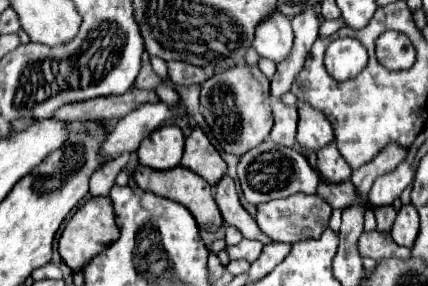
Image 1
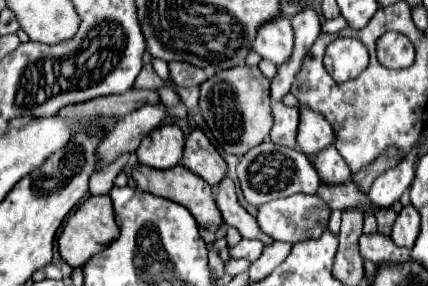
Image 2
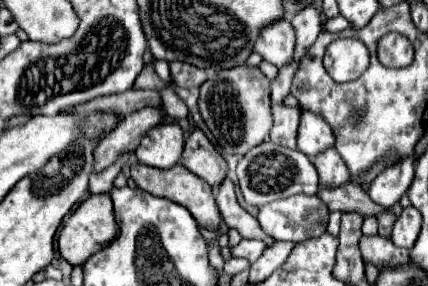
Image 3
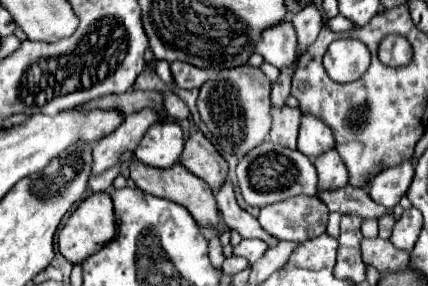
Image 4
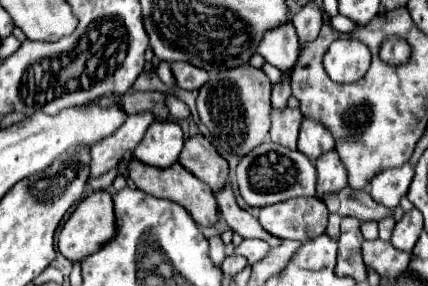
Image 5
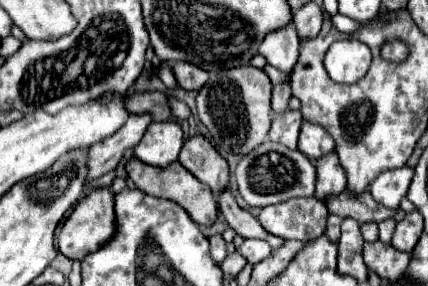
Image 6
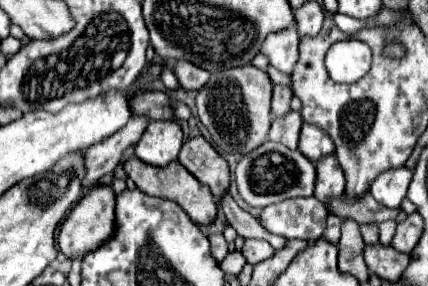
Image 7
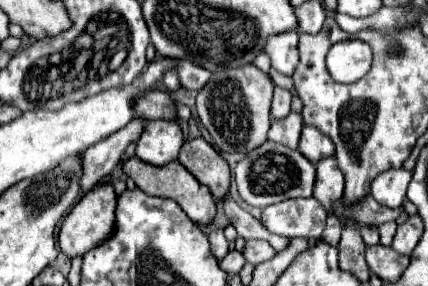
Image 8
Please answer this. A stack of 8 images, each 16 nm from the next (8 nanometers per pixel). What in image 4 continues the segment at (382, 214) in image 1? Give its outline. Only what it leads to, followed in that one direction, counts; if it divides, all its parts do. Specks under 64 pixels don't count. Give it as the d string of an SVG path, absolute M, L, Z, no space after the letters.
M388 214L388 216L380 216L378 220L378 228L380 228L380 238L390 238L392 234L392 228L394 228L394 214Z

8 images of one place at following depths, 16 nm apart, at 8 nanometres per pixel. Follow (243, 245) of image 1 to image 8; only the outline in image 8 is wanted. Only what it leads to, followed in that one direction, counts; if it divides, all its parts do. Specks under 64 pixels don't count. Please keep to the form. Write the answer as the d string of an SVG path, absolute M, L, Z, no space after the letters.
M246 240L246 246L244 246L244 258L250 262L250 264L260 264L260 262L266 262L266 260L270 260L274 254L276 254L276 250L268 244L268 242L264 242L264 240Z

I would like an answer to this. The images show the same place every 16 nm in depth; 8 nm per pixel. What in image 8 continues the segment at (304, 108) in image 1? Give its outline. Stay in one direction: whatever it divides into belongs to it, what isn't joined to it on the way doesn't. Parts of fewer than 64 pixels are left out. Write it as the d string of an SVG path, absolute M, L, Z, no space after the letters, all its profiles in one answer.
M304 126L302 128L302 136L300 136L300 144L298 150L312 162L316 164L320 158L332 156L334 154L334 144L328 136L324 136L318 128L312 126Z

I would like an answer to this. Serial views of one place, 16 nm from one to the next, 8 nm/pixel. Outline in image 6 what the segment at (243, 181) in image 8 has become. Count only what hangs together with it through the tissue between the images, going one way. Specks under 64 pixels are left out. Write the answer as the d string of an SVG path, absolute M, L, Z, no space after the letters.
M264 142L240 160L236 166L236 180L240 196L246 200L246 204L264 208L268 204L284 202L296 196L314 196L316 168L298 150L290 150L276 142Z

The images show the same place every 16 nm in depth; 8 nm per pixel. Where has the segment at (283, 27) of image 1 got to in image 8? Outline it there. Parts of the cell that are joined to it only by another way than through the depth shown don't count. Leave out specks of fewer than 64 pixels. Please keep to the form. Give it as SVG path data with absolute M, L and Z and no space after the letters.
M296 30L280 32L280 36L268 36L262 52L266 56L270 56L270 62L278 72L292 76L294 68L298 64L298 34L296 34Z

